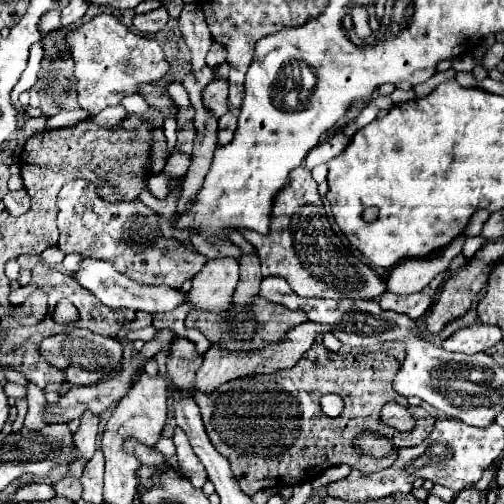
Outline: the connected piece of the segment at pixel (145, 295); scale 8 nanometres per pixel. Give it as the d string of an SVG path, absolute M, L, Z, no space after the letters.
M84 259L78 273L74 273L74 279L88 289L92 295L96 295L104 305L114 309L132 309L132 311L146 311L146 313L160 313L160 311L172 311L176 309L186 293L180 293L178 289L164 287L164 285L142 285L126 275L120 275L112 263L100 263L94 259Z

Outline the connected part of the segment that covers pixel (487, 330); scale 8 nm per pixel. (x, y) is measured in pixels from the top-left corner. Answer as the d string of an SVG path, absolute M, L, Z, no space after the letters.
M476 323L472 327L456 331L450 339L442 343L444 349L448 351L460 351L460 353L480 353L492 349L498 341L502 341L502 331L496 325L484 325Z

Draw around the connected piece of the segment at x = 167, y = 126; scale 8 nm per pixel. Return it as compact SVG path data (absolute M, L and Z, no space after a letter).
M174 117L164 121L164 133L166 133L168 149L174 149L174 145L176 145L176 119Z

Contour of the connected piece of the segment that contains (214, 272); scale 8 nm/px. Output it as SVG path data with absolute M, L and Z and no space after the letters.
M232 257L208 261L192 279L186 303L198 311L224 313L232 307L232 295L238 283L238 263Z

